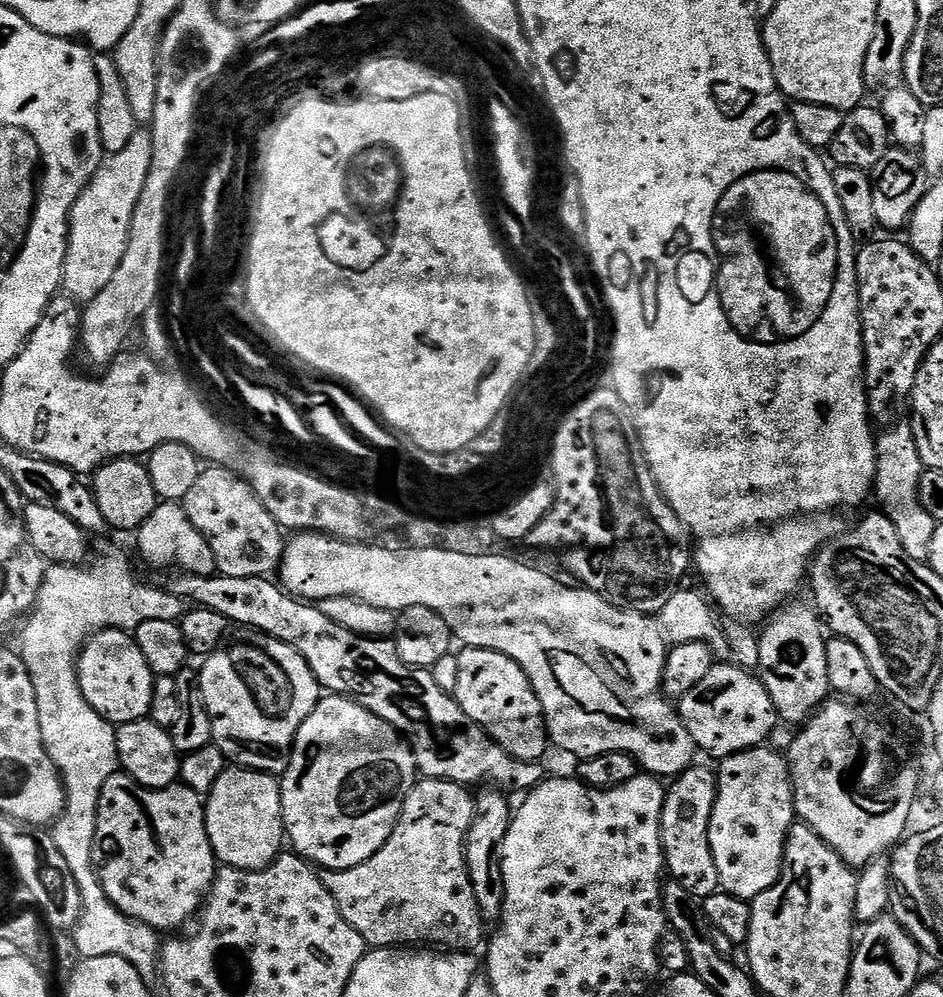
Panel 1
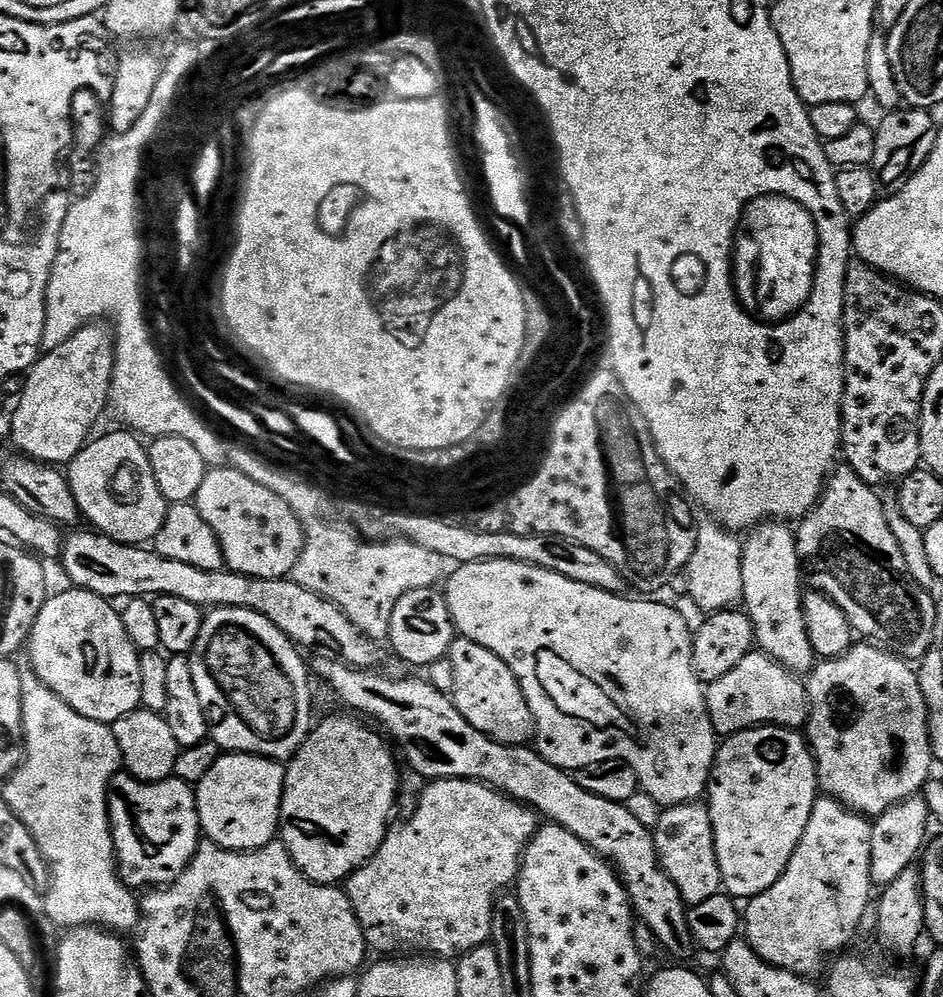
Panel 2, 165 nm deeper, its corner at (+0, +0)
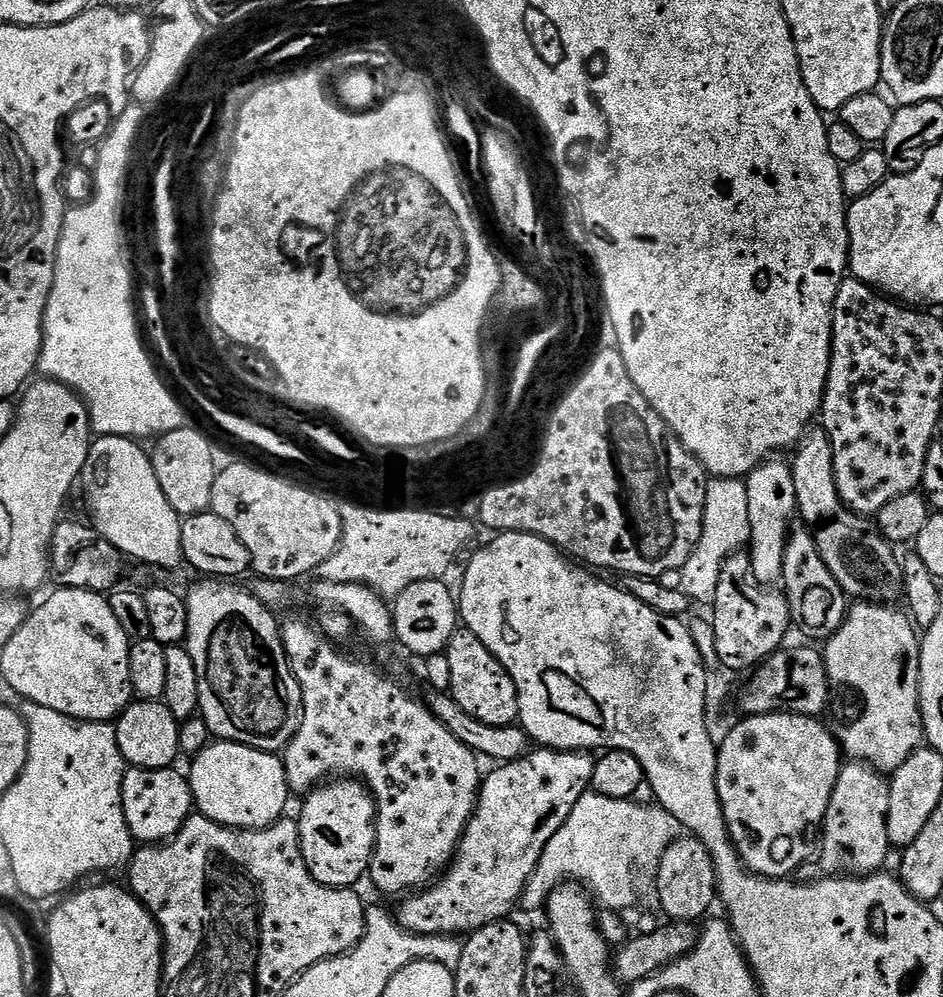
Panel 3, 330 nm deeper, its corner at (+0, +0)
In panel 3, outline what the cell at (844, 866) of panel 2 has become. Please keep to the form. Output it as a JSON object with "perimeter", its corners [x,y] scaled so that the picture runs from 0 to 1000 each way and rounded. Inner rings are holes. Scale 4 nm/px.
{"perimeter":[[[899,764],[892,769],[889,784],[884,784],[884,796],[880,796],[880,808],[876,808],[872,842],[867,847],[874,879],[924,877],[938,870],[937,862],[944,856],[941,832],[943,785],[943,779],[924,765]]]}

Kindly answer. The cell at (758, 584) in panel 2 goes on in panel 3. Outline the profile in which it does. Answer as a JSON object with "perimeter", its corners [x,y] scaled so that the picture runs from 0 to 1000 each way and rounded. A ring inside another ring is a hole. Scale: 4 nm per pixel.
{"perimeter":[[[815,459],[805,465],[799,473],[794,473],[789,486],[791,499],[795,504],[795,557],[797,571],[806,585],[818,587],[826,583],[831,576],[831,557],[836,547],[838,529],[836,518],[843,519],[846,511],[842,495],[842,475],[840,466],[831,459]]]}

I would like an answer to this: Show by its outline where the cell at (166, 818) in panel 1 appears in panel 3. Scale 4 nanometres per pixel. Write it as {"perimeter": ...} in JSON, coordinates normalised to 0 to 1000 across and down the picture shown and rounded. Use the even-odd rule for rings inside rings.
{"perimeter":[[[137,769],[129,784],[129,804],[141,844],[153,849],[173,847],[189,837],[189,832],[206,814],[204,788],[198,777],[181,770]]]}

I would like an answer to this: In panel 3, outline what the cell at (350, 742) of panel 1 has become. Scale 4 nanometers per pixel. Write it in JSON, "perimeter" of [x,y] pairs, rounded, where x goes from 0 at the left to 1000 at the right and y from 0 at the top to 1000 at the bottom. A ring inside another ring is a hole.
{"perimeter":[[[356,780],[326,795],[323,802],[327,803],[318,810],[316,825],[318,828],[318,852],[320,853],[320,861],[324,865],[329,877],[338,887],[345,887],[348,891],[373,891],[378,889],[378,886],[380,886],[385,879],[387,882],[394,865],[394,854],[399,851],[399,802],[394,798],[394,795],[391,794],[390,787],[376,780]]]}

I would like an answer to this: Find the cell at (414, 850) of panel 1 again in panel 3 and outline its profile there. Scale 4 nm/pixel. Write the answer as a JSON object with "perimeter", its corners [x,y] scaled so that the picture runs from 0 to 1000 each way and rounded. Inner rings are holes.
{"perimeter":[[[576,748],[567,752],[561,753],[554,762],[540,762],[523,769],[526,771],[512,779],[509,799],[505,802],[505,815],[494,828],[479,866],[457,889],[429,898],[423,904],[424,912],[418,915],[418,922],[424,930],[438,935],[440,939],[474,939],[488,935],[499,937],[511,929],[536,922],[539,914],[548,910],[558,885],[567,877],[579,853],[579,845],[583,845],[583,841],[596,832],[613,800],[627,791],[633,763],[633,759],[624,752],[595,754],[593,750]]]}

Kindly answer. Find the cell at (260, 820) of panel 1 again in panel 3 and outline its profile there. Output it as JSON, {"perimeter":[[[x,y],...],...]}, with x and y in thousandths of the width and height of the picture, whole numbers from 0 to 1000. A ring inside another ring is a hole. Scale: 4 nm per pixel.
{"perimeter":[[[246,742],[222,744],[203,763],[204,774],[198,775],[204,788],[206,810],[211,817],[223,820],[241,830],[285,830],[302,817],[308,791],[300,761],[294,755],[279,754]]]}

